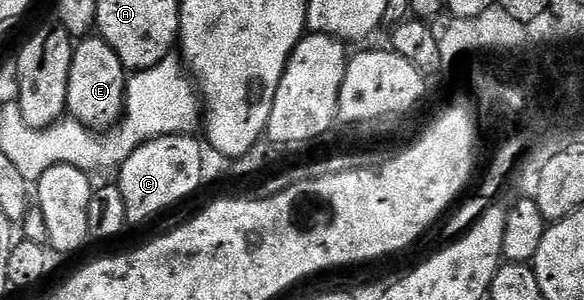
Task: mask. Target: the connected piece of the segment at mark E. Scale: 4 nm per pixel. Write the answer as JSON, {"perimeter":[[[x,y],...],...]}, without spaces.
{"perimeter":[[[85,38],[73,49],[71,74],[67,78],[68,115],[94,130],[108,130],[121,119],[125,111],[127,69],[119,62],[119,54],[100,38]]]}

